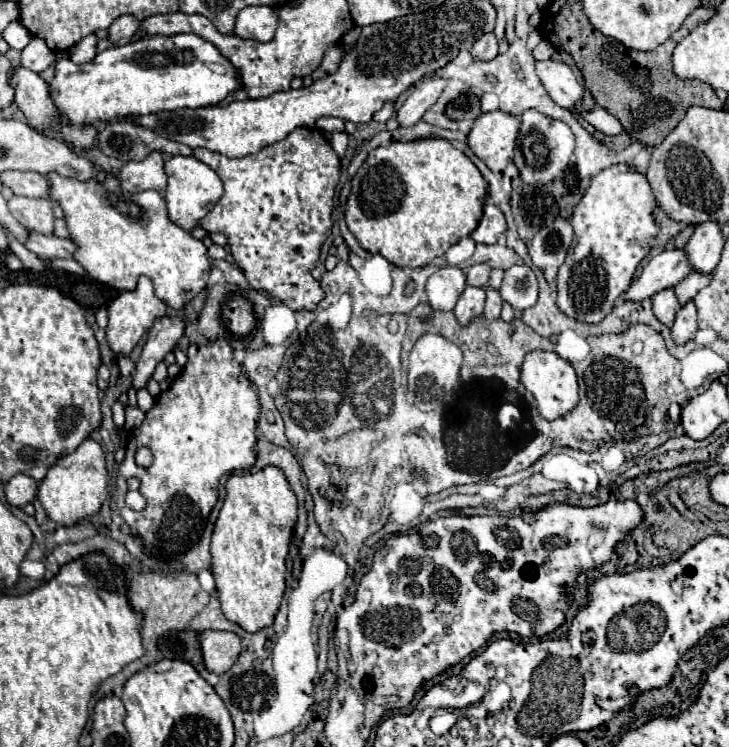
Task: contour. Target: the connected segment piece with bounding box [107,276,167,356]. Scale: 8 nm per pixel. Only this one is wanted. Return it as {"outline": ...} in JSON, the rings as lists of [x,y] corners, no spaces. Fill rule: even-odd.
{"outline":[[[141,276],[139,284],[131,292],[123,292],[117,300],[109,304],[109,324],[107,324],[107,342],[111,350],[119,356],[129,356],[135,344],[141,340],[143,334],[153,326],[153,322],[161,316],[165,316],[167,306],[153,294],[153,284],[149,278]]]}

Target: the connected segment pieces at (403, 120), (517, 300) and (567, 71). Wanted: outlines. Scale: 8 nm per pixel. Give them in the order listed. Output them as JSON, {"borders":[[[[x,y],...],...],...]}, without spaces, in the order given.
{"borders":[[[[429,76],[425,80],[421,80],[419,84],[415,84],[409,98],[405,100],[405,104],[397,112],[399,126],[417,124],[423,118],[423,114],[437,102],[445,84],[447,84],[447,80],[439,78],[439,76]]],[[[525,264],[505,270],[503,284],[499,288],[501,298],[513,306],[513,310],[523,312],[537,302],[537,278],[533,270]]],[[[537,60],[535,70],[547,94],[563,108],[573,108],[583,98],[583,86],[565,62]]]]}

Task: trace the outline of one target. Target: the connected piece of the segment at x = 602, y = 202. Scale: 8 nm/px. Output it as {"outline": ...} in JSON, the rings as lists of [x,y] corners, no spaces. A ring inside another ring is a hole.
{"outline":[[[615,164],[601,170],[589,184],[581,202],[573,210],[573,242],[557,276],[557,306],[559,310],[581,322],[601,322],[613,308],[613,302],[629,288],[635,268],[649,254],[649,238],[657,236],[659,226],[653,220],[655,198],[643,174],[633,172],[627,164]]]}

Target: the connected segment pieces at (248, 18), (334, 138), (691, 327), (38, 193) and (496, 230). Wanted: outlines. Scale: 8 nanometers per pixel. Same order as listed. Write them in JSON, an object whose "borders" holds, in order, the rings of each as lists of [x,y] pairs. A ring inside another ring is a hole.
{"borders":[[[[247,6],[237,16],[233,34],[239,38],[253,38],[259,42],[269,42],[275,34],[279,16],[271,6]]],[[[345,132],[327,134],[327,138],[329,138],[329,142],[331,142],[333,150],[337,152],[337,156],[339,156],[340,160],[342,160],[347,150],[347,134],[345,134]]],[[[689,302],[677,312],[677,318],[675,318],[673,326],[671,326],[673,342],[675,344],[685,344],[685,342],[693,340],[697,330],[699,330],[697,328],[697,310],[695,310],[695,304]]],[[[7,170],[7,172],[1,174],[1,180],[3,180],[5,186],[9,186],[19,196],[51,200],[51,184],[45,176],[41,176],[37,172]]],[[[487,200],[483,218],[481,218],[479,226],[475,228],[475,232],[471,234],[471,238],[477,244],[497,244],[505,230],[507,230],[507,224],[505,224],[503,212],[491,200]]]]}

